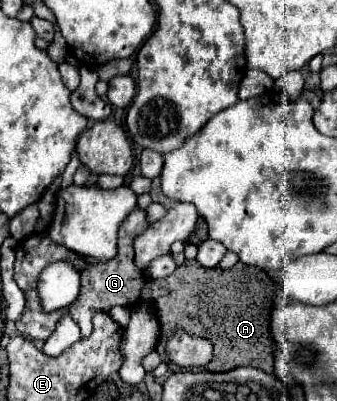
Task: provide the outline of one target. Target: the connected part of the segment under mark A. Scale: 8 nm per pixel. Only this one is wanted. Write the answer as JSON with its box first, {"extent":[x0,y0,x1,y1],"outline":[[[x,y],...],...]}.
{"extent":[137,260,277,372],"outline":[[[185,260],[171,276],[161,280],[151,280],[151,282],[147,280],[145,286],[141,288],[137,302],[153,304],[155,316],[161,326],[161,334],[163,330],[173,330],[175,326],[179,326],[183,330],[189,330],[189,334],[193,336],[211,340],[213,360],[205,366],[207,370],[227,372],[239,366],[253,366],[253,368],[261,368],[263,372],[273,372],[275,346],[269,344],[271,342],[269,328],[271,328],[271,310],[275,302],[275,290],[277,286],[273,284],[273,278],[267,272],[257,270],[253,266],[237,262],[233,268],[221,270],[221,268],[201,268],[195,260]]]}

